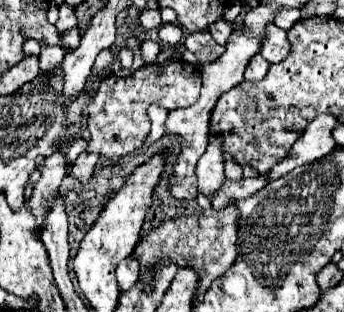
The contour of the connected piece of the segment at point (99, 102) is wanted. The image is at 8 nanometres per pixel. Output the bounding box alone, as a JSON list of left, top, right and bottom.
[87,60,201,162]

